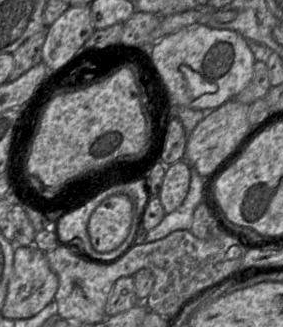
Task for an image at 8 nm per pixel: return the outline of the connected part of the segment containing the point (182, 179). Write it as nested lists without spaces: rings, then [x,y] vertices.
[[[180,160],[166,169],[162,188],[158,197],[165,213],[171,213],[184,201],[190,184],[190,165]]]

